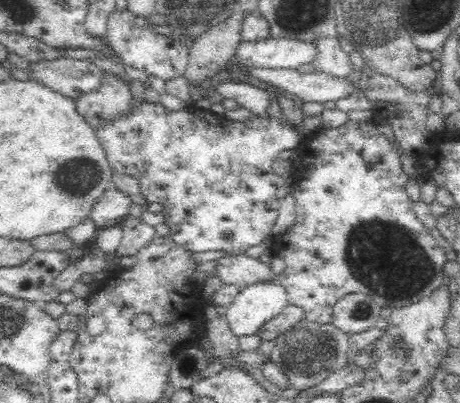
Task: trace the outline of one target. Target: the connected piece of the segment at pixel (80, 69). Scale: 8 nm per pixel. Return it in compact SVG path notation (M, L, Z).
M57 58L31 64L31 80L37 80L63 96L75 99L101 86L105 74L91 59Z

